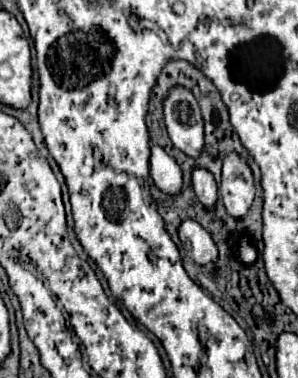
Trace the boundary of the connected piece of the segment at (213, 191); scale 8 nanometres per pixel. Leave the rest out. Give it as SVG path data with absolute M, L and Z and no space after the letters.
M196 168L192 172L192 188L196 192L198 202L204 206L204 210L212 212L216 208L216 200L218 200L218 186L214 176L208 170Z

